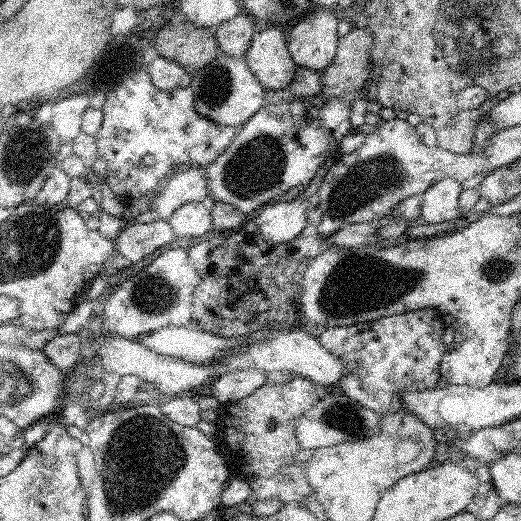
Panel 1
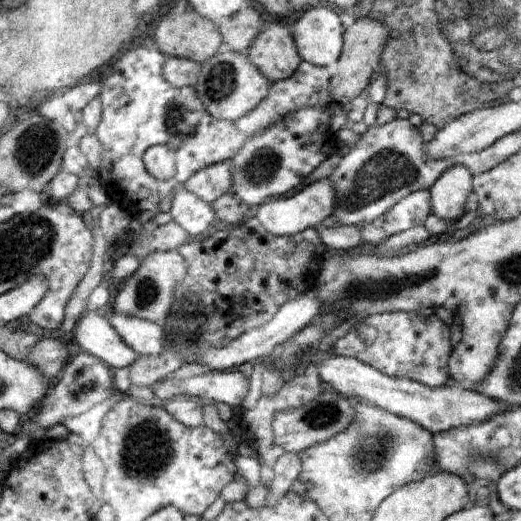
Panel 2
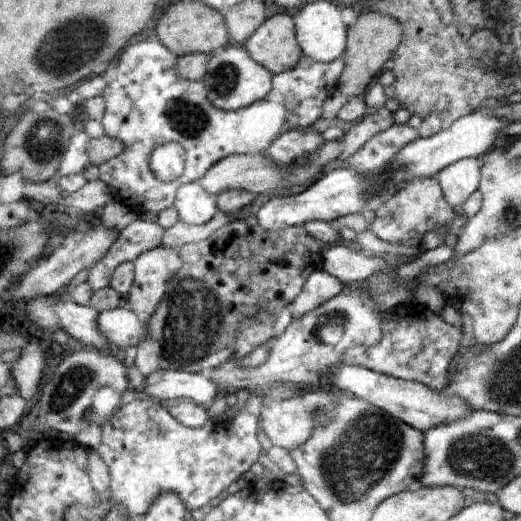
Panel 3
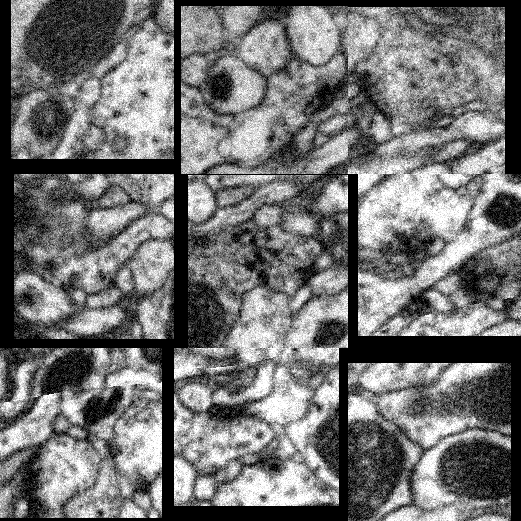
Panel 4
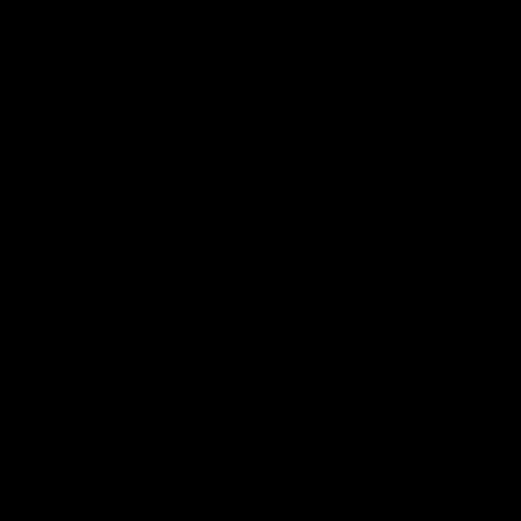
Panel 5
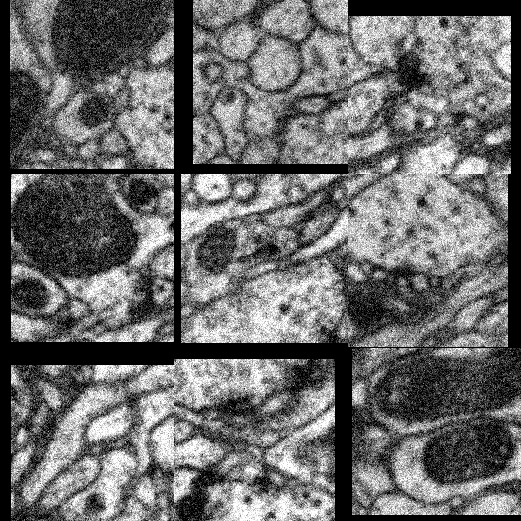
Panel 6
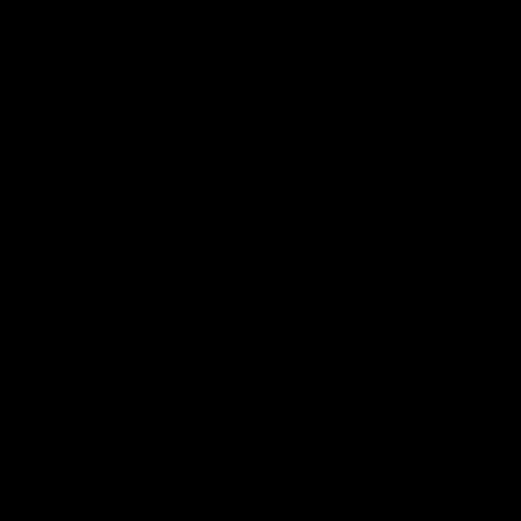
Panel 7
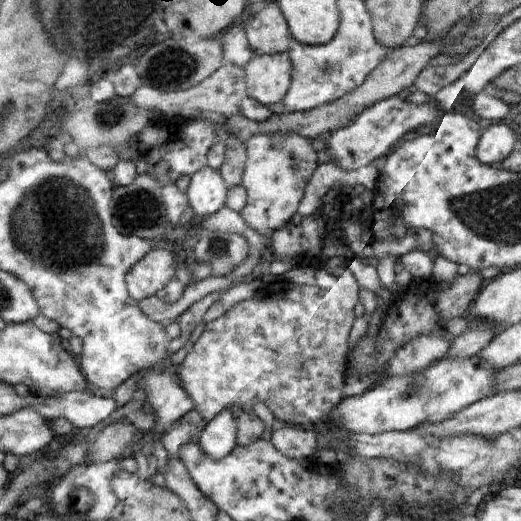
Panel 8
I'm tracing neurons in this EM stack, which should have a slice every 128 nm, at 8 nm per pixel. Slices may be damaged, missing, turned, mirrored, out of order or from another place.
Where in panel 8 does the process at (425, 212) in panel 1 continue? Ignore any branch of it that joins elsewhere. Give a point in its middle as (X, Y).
(498, 142)

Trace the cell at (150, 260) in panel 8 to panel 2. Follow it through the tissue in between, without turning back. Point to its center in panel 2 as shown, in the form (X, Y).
(149, 294)

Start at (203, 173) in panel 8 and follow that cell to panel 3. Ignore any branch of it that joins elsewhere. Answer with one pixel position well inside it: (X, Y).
(194, 206)

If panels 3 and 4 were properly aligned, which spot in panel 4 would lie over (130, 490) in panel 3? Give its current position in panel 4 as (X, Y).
(133, 484)

